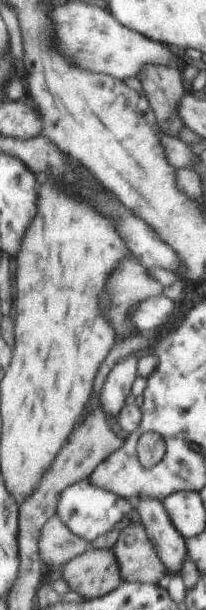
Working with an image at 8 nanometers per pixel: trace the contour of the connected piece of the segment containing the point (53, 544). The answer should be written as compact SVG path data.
M56 514L42 528L40 554L45 567L56 566L61 569L73 558L84 554L89 549L89 542L76 536Z

